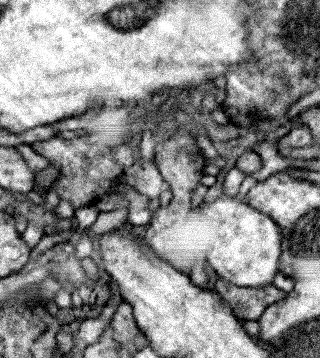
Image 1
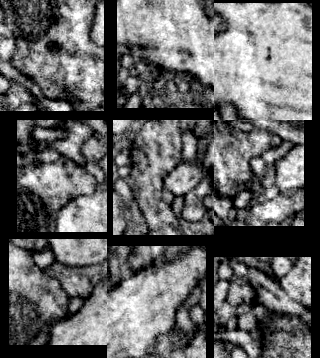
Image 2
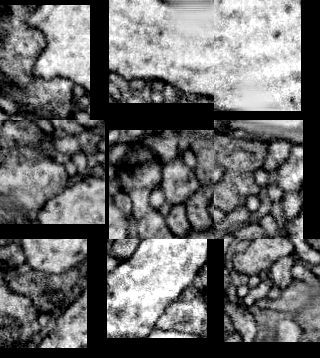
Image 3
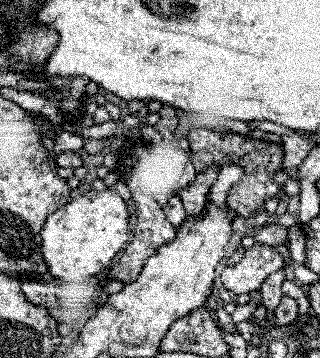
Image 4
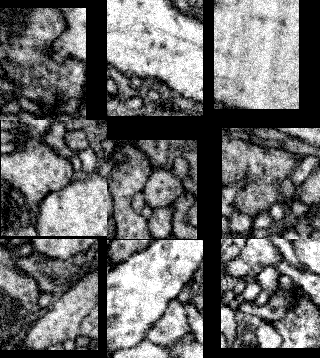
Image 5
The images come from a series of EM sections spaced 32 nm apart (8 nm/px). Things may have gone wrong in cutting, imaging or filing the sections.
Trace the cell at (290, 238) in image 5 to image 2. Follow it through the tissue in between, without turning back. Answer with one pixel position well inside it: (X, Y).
(281, 265)

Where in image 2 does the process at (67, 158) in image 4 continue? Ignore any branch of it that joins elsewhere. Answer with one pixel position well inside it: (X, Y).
(95, 150)

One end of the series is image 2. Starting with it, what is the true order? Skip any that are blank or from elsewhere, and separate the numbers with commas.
2, 1, 5, 3, 4

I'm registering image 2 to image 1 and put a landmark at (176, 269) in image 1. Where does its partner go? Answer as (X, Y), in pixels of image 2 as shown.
(136, 273)

